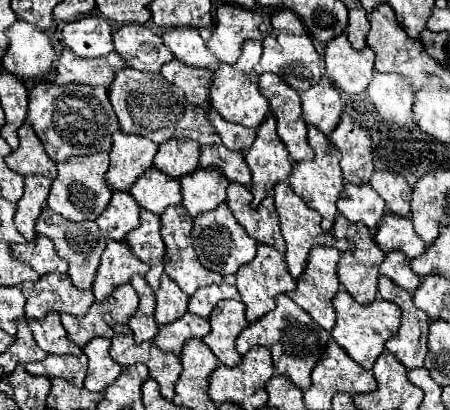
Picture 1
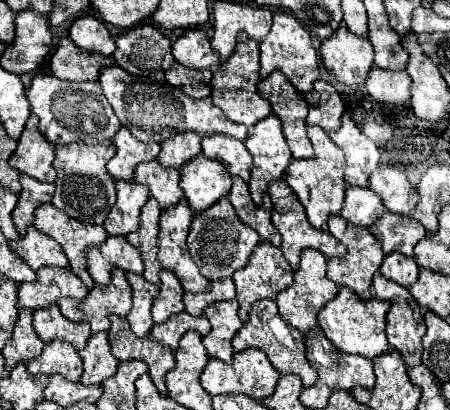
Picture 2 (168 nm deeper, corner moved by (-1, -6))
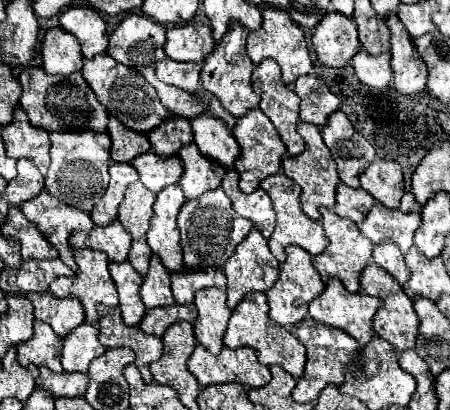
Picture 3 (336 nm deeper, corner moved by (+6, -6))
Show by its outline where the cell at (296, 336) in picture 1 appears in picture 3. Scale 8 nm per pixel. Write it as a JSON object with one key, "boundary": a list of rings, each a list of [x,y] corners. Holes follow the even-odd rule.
{"boundary":[[[249,292],[233,310],[229,326],[223,336],[223,344],[229,348],[241,348],[249,346],[257,352],[257,358],[263,366],[273,366],[279,364],[283,370],[287,370],[293,378],[301,378],[303,366],[305,366],[305,346],[291,336],[291,332],[277,322],[269,318],[269,308],[267,308],[267,298],[263,292]]]}

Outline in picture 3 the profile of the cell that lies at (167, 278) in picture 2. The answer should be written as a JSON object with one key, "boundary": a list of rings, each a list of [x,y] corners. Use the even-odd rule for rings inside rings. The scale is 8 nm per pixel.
{"boundary":[[[151,256],[151,266],[141,286],[141,300],[147,310],[175,304],[171,294],[171,274],[161,264],[159,256]]]}

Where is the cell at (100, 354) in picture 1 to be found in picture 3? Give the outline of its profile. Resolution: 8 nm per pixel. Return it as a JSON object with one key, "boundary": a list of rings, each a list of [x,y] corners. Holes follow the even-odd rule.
{"boundary":[[[81,324],[63,340],[61,364],[65,372],[89,372],[89,364],[105,352],[105,346],[97,336],[99,330],[95,326]]]}

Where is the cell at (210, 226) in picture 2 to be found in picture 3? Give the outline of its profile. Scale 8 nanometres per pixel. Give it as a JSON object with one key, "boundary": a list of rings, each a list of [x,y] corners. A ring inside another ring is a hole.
{"boundary":[[[223,188],[205,192],[205,196],[199,196],[197,200],[187,200],[179,212],[177,224],[181,232],[185,266],[193,270],[207,270],[207,268],[223,270],[223,264],[227,262],[227,258],[233,256],[237,244],[243,242],[253,228],[249,220],[233,214],[231,200],[225,196]]]}

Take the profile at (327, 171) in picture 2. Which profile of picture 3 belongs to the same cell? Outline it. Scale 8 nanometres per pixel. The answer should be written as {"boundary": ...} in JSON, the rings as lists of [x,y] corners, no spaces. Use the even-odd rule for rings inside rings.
{"boundary":[[[301,122],[297,126],[297,132],[301,134],[301,138],[305,140],[305,150],[295,156],[295,158],[283,158],[283,174],[289,176],[291,180],[295,180],[301,186],[301,210],[305,216],[309,216],[311,220],[319,220],[321,218],[321,208],[331,210],[335,206],[335,188],[339,184],[339,176],[337,176],[337,166],[333,164],[333,158],[329,154],[329,148],[325,148],[323,140],[321,140],[321,132],[317,126],[313,124],[305,124]]]}

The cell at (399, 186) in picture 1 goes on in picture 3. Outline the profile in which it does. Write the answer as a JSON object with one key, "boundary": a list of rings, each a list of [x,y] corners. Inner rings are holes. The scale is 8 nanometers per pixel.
{"boundary":[[[375,160],[361,174],[361,188],[369,190],[371,196],[387,208],[399,208],[401,196],[405,194],[405,182],[401,166],[393,160]]]}

